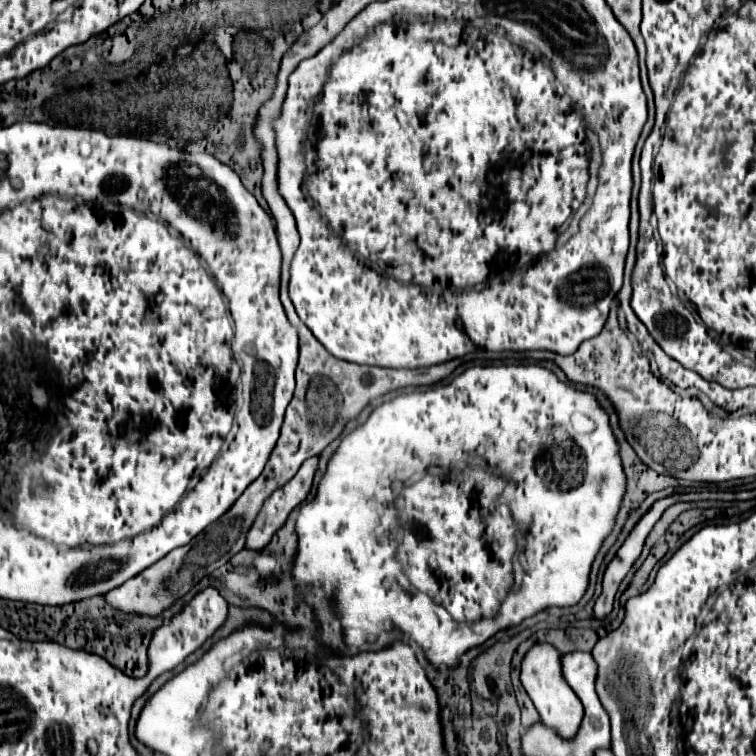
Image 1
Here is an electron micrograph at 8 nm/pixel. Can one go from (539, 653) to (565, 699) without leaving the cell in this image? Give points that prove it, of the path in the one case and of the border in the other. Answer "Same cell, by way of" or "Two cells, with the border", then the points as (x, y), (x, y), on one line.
Same cell, by way of (548, 678)

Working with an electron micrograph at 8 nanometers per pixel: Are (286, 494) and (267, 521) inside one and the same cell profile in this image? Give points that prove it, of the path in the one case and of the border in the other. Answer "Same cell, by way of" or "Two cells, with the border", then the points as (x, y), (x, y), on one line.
Same cell, by way of (276, 519)

